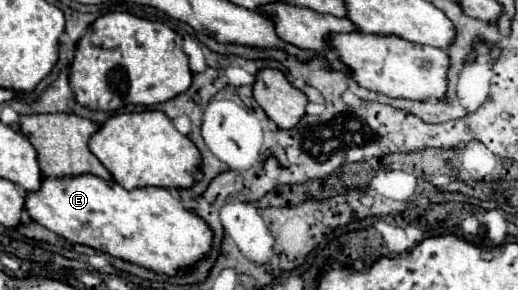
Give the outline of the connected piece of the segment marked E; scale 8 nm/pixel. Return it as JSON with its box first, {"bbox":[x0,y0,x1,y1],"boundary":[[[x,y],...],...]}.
{"bbox":[24,174,212,274],"boundary":[[[94,174],[62,176],[62,178],[44,176],[36,192],[26,192],[24,208],[34,222],[46,226],[48,230],[56,232],[58,236],[70,242],[92,246],[100,252],[128,260],[132,264],[144,266],[160,274],[176,274],[178,270],[186,270],[188,266],[192,266],[196,260],[204,256],[204,252],[210,248],[212,242],[212,230],[206,226],[202,218],[198,218],[194,212],[186,210],[180,204],[180,198],[174,190],[156,188],[156,186],[124,190],[118,182],[102,180]]]}

